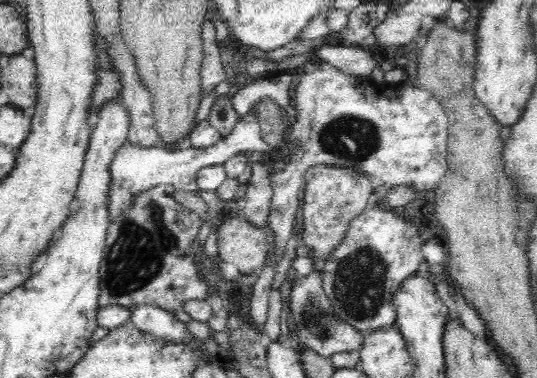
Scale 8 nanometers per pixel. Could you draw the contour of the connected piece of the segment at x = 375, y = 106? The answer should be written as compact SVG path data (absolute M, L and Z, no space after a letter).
M320 64L314 66L310 72L302 74L296 86L296 110L298 120L290 128L290 142L294 146L294 154L290 164L285 169L275 169L268 160L267 155L261 156L257 161L268 169L272 198L268 210L268 227L274 233L274 252L265 266L258 273L258 281L254 284L254 294L250 302L250 316L253 326L264 324L267 319L268 302L272 293L272 284L277 266L282 260L286 244L292 236L292 220L298 210L298 190L303 184L303 174L311 166L318 164L335 164L341 168L353 168L369 175L376 185L385 184L388 188L407 184L418 192L432 190L436 182L446 172L446 148L448 138L448 119L439 100L428 91L413 84L386 86L371 83L369 77L350 76L332 65Z

